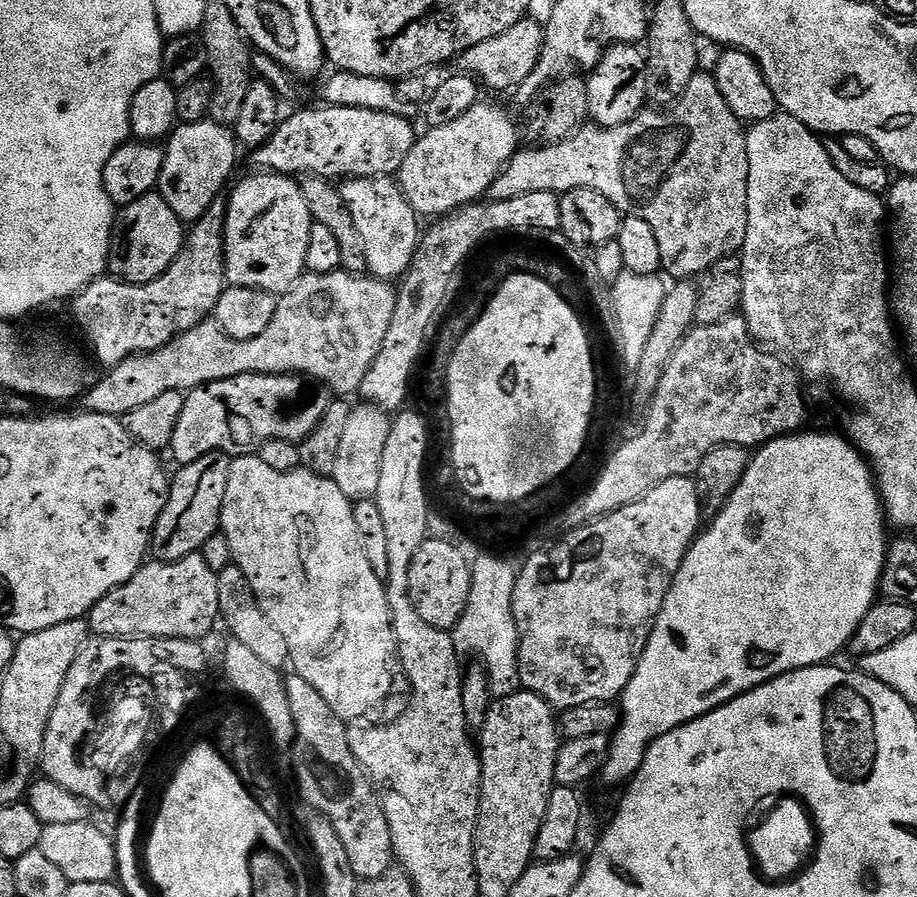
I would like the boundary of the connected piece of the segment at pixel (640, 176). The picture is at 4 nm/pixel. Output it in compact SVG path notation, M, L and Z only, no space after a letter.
M704 70L697 71L696 77L692 79L690 86L686 86L686 90L675 104L665 107L663 110L656 106L645 107L643 112L630 118L630 122L626 122L622 126L602 128L599 124L592 122L579 128L576 133L568 136L565 140L559 140L557 144L527 147L521 147L516 155L505 164L503 172L492 183L491 199L509 200L510 198L518 198L518 194L534 194L534 190L546 190L557 194L563 194L575 188L598 190L598 194L606 194L606 198L610 198L610 202L614 202L614 206L618 206L618 210L624 216L642 218L642 222L650 225L650 230L654 230L654 238L658 238L658 250L662 253L660 267L669 277L672 275L671 279L676 282L688 282L696 278L692 276L703 277L708 269L714 266L714 262L727 256L737 255L744 247L746 226L748 225L748 183L750 182L748 138L745 125L736 117L734 110L730 110L730 106L726 106L726 98L722 98L722 90L718 90L715 75L708 73L707 76Z

